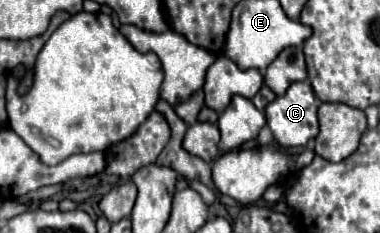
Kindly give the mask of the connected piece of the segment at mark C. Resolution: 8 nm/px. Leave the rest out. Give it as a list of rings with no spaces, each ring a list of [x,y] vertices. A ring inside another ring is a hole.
[[[293,82],[283,96],[277,96],[265,108],[265,118],[271,118],[273,138],[281,146],[305,146],[319,132],[317,122],[319,100],[305,82]]]

